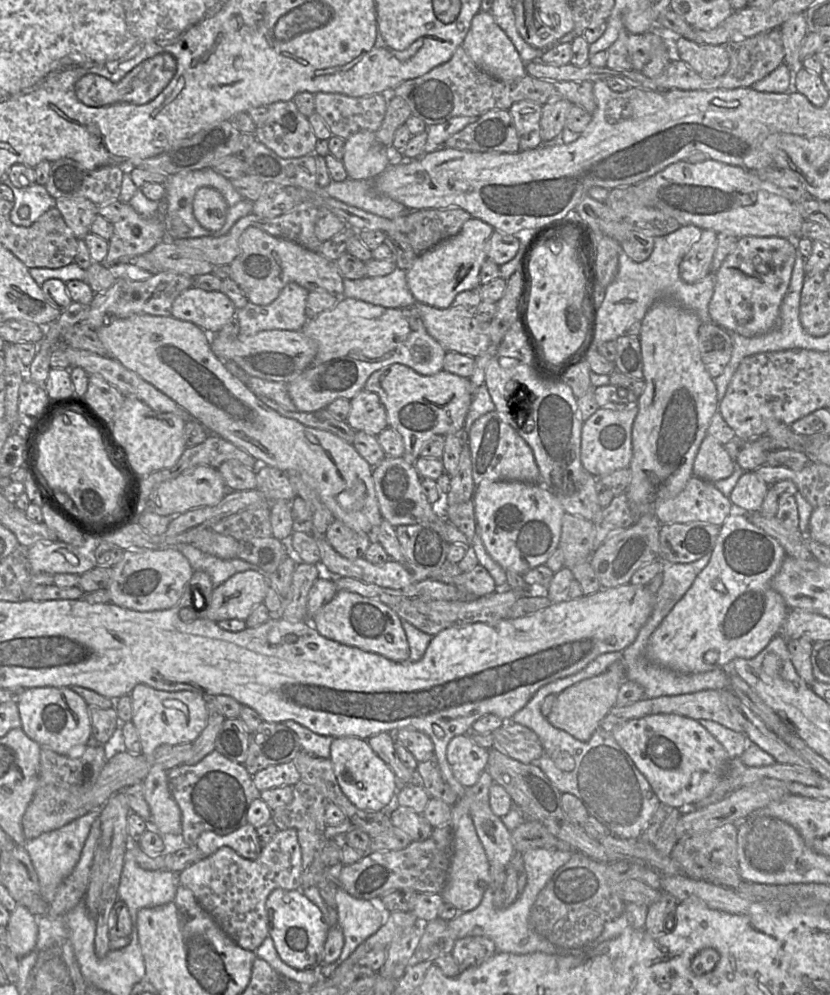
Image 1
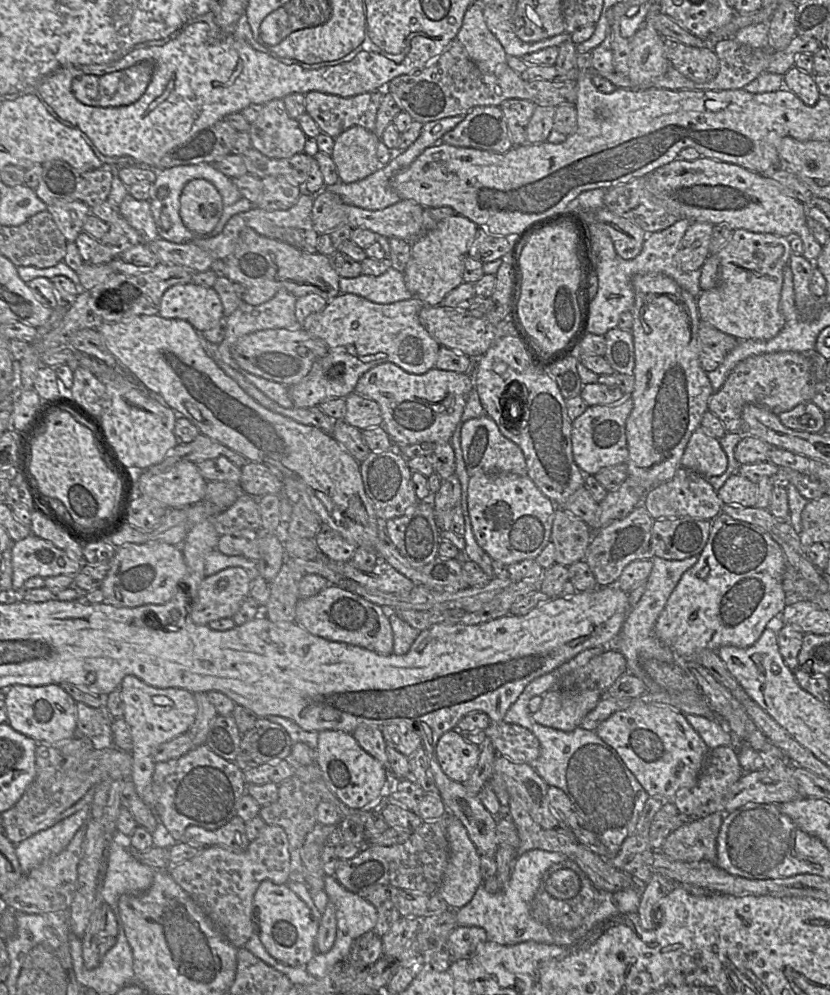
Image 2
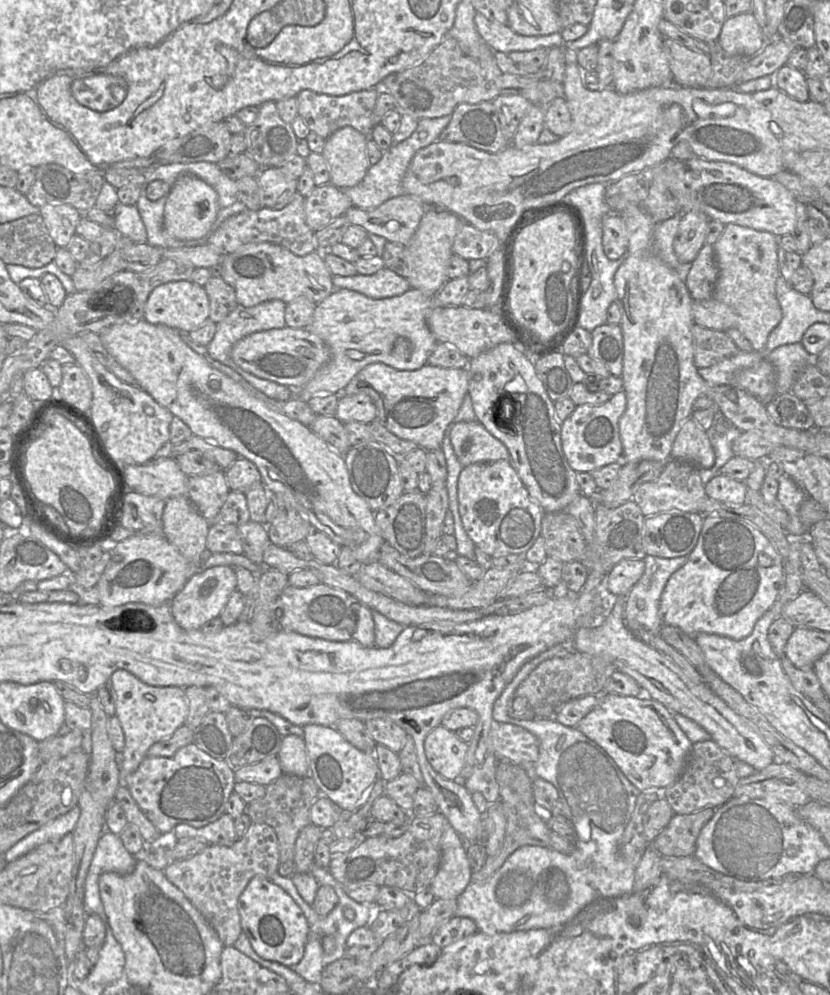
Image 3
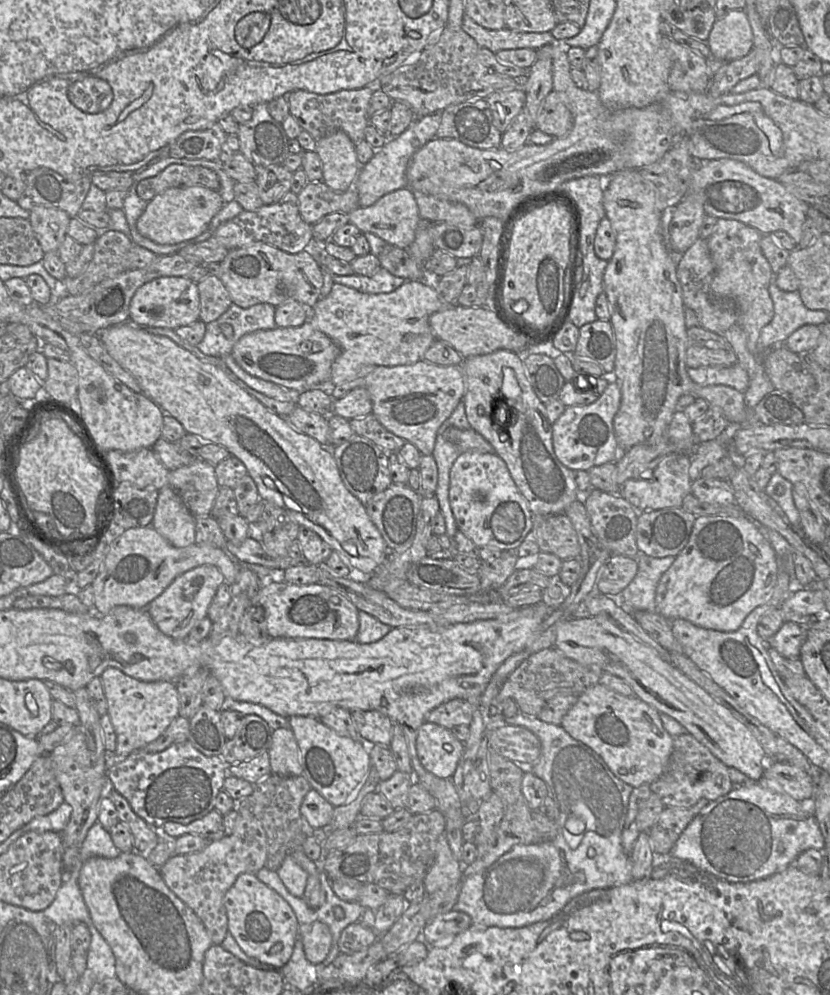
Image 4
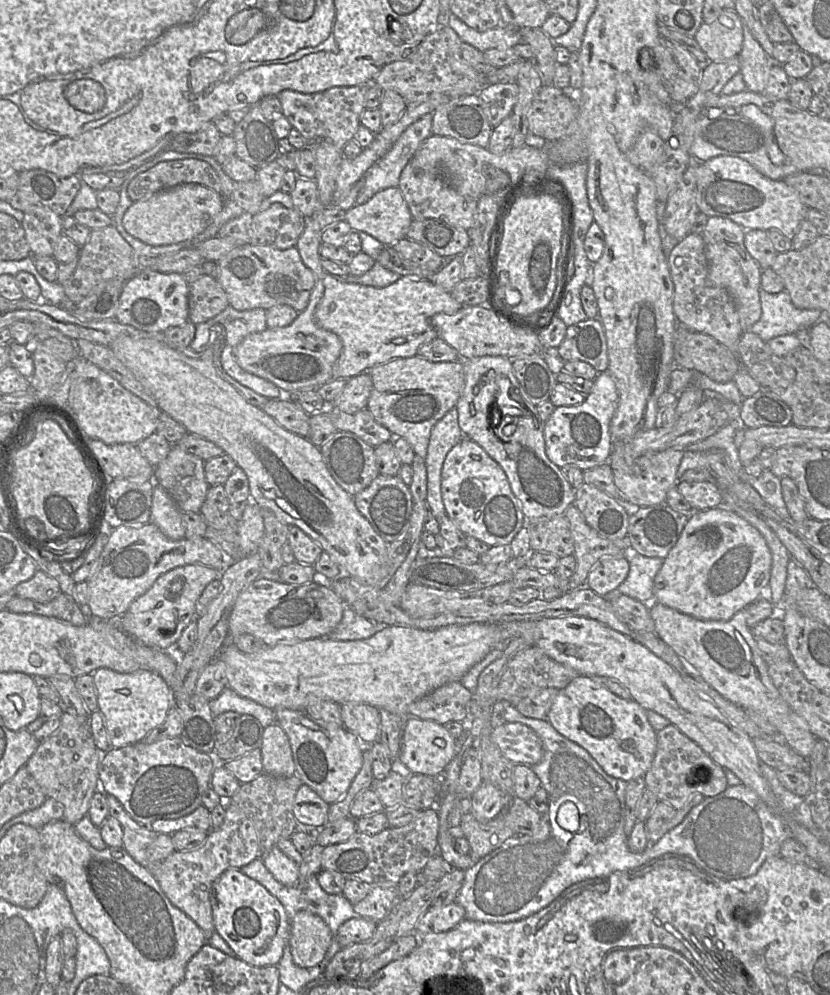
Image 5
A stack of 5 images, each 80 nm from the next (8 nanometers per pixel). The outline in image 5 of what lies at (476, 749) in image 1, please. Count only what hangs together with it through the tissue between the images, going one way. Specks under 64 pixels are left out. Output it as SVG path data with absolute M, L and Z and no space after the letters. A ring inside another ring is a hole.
M409 717L403 726L399 761L412 773L442 778L456 755L456 740L441 724Z

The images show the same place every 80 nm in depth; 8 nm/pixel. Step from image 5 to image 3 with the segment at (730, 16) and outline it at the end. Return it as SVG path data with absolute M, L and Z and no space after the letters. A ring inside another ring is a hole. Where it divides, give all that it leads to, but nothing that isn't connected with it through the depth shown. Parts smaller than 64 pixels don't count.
M750 12L728 17L717 41L729 55L746 57L755 55L766 44L764 34Z

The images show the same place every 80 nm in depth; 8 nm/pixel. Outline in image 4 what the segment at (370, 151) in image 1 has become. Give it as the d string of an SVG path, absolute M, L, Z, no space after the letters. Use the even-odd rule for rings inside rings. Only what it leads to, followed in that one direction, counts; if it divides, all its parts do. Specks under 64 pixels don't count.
M343 131L317 140L315 152L323 166L323 180L334 192L351 188L360 172L355 144Z

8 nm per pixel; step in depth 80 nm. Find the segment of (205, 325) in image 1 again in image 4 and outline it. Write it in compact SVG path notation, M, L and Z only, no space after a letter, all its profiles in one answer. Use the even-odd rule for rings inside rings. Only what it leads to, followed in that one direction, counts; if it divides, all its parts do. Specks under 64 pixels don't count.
M158 277L140 286L129 305L129 320L136 326L176 329L199 320L197 283L187 277Z

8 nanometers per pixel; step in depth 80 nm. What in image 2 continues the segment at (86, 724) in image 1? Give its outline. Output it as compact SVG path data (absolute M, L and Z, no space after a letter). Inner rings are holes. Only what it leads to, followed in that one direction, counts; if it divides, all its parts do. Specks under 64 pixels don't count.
M14 685L5 690L3 701L7 713L6 723L37 743L49 744L74 737L77 702L59 685Z

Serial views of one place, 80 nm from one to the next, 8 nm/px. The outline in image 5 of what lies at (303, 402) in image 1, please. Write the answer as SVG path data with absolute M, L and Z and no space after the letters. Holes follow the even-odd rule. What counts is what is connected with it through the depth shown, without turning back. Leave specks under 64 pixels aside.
M326 274L323 285L324 294L316 307L315 321L322 328L335 333L342 343L342 351L334 369L333 379L349 379L393 359L416 356L423 344L437 338L437 332L430 323L431 317L437 313L454 314L462 308L450 292L436 286L431 280L410 276L401 276L396 282L377 288L348 283L339 277Z

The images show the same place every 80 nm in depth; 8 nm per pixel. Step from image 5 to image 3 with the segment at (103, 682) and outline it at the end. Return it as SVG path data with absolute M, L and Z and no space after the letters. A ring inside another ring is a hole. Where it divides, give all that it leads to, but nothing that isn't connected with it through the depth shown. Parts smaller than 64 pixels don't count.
M118 669L110 677L109 684L116 695L115 716L119 719L125 736L125 746L119 753L119 782L135 772L147 757L149 748L172 735L185 724L188 701L184 689L176 686L150 686L127 670Z

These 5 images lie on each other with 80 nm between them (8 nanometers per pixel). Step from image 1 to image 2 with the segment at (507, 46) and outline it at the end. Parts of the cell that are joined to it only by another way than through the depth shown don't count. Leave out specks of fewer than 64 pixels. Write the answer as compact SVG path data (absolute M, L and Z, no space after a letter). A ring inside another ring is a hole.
M474 2L468 7L456 40L481 70L493 71L497 65L506 62L507 54L488 29L482 8L480 2Z

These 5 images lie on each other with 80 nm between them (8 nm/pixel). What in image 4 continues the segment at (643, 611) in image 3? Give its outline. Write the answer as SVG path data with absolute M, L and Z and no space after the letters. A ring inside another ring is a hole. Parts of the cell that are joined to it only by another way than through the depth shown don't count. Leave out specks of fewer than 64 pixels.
M639 551L634 560L638 564L637 574L616 597L621 609L631 616L636 611L656 611L657 584L663 573L672 565L675 557L654 558Z

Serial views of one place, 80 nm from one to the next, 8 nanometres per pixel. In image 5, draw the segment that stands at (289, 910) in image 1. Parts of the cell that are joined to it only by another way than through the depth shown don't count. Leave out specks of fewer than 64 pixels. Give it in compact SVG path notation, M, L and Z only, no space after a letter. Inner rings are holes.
M229 869L214 882L210 902L215 932L225 940L237 958L256 967L278 964L287 945L290 918L282 903L263 885L240 870Z

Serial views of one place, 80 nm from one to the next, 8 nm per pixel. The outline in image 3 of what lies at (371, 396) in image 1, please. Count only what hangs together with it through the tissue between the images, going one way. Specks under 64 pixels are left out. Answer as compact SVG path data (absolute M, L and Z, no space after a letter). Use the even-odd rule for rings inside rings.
M366 394L339 395L334 416L342 423L370 424L377 419L377 409L372 399Z

